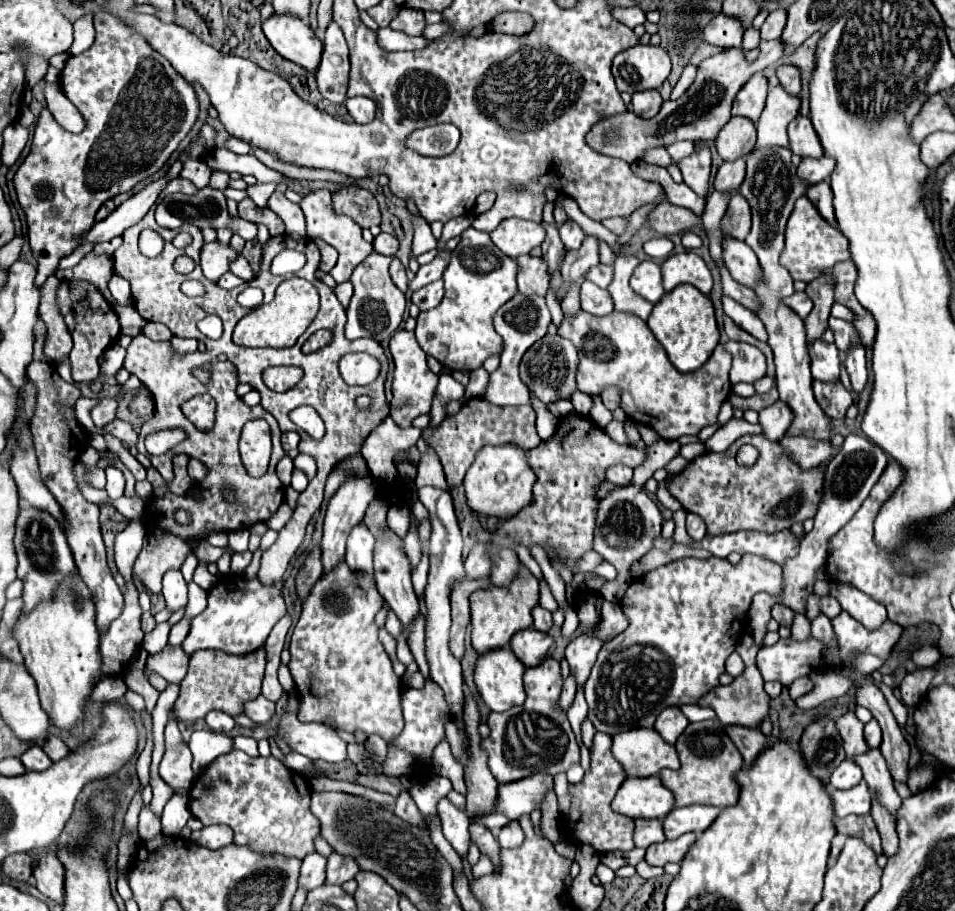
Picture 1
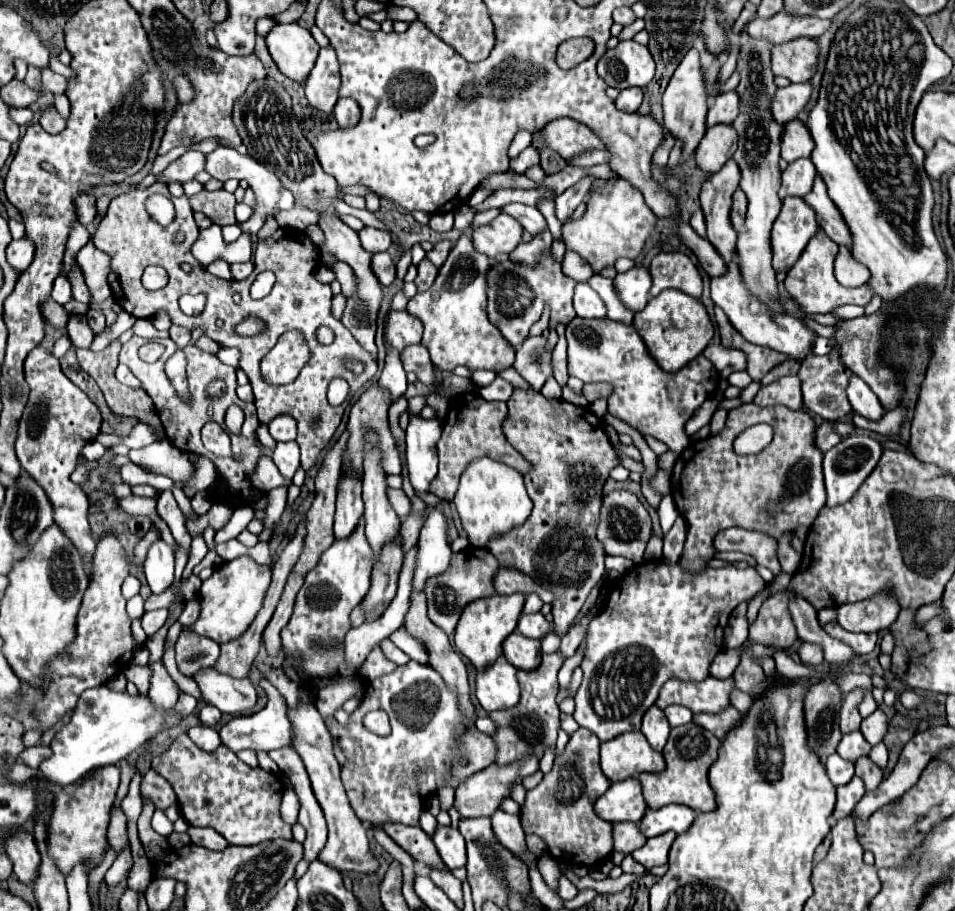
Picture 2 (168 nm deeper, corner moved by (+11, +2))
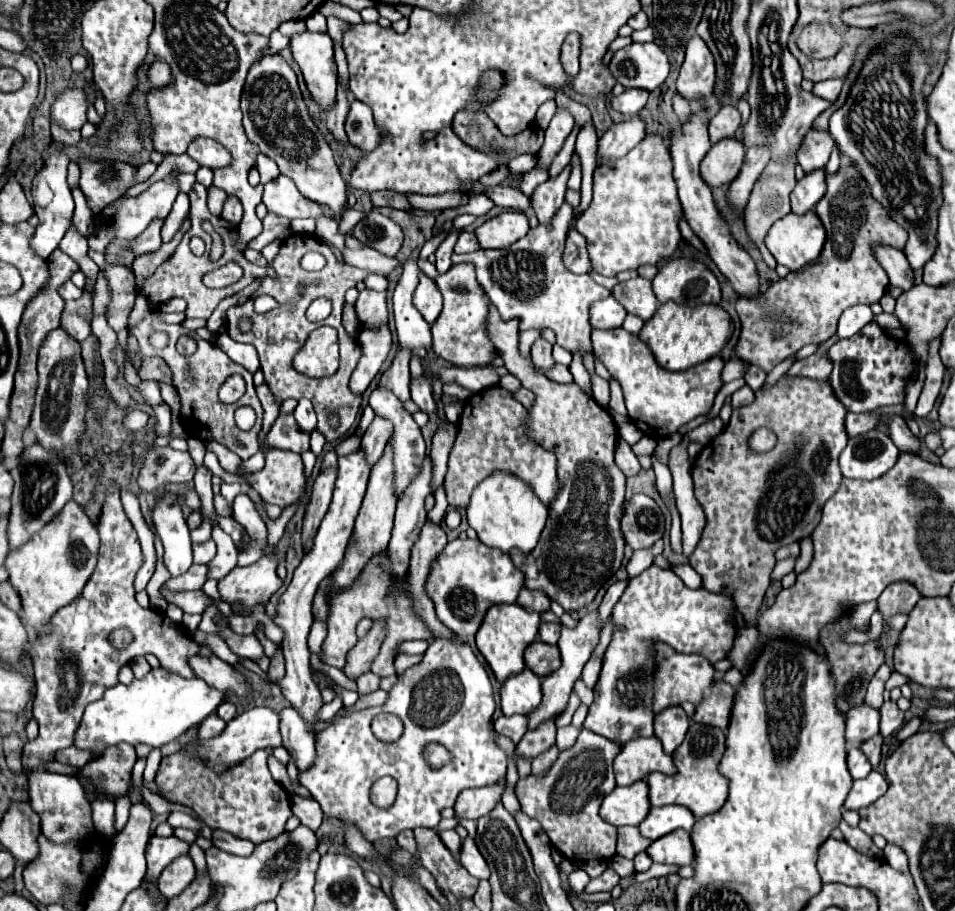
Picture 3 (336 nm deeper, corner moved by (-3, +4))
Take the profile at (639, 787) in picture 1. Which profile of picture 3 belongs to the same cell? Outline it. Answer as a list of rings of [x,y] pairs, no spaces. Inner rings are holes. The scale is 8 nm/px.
[[[644,780],[626,788],[614,788],[600,808],[600,816],[612,826],[638,826],[650,810],[648,784]]]

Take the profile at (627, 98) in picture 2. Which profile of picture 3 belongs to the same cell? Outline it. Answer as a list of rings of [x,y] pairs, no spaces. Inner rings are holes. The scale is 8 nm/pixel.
[[[624,90],[620,96],[614,96],[610,100],[612,108],[626,114],[626,116],[634,116],[638,114],[648,102],[648,92],[644,90]]]

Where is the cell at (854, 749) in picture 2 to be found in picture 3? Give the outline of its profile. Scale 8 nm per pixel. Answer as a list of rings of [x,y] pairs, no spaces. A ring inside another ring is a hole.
[[[860,704],[846,716],[846,738],[864,742],[878,732],[878,722],[880,712],[876,708],[870,708],[868,704]]]

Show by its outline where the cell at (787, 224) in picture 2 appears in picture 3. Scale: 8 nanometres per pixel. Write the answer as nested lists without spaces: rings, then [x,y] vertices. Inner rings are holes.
[[[790,212],[774,222],[766,236],[766,246],[778,264],[800,270],[820,256],[824,240],[826,232],[816,212],[806,212],[804,216]]]

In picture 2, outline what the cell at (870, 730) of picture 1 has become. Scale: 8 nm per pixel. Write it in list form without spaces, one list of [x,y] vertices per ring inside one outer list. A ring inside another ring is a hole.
[[[876,710],[874,714],[870,714],[868,718],[862,720],[862,726],[860,726],[860,732],[864,734],[864,738],[874,746],[878,742],[882,742],[884,734],[886,734],[886,728],[888,728],[888,720],[886,720],[886,714],[882,710]]]

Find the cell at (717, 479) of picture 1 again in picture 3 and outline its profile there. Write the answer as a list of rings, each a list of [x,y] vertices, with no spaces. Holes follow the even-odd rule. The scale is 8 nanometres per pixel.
[[[782,376],[776,384],[764,384],[754,394],[756,398],[752,404],[732,410],[732,418],[722,434],[708,442],[692,464],[694,494],[706,512],[706,528],[690,556],[690,564],[702,576],[706,590],[732,596],[747,627],[754,625],[756,612],[770,584],[770,574],[776,564],[774,550],[802,540],[804,534],[812,534],[820,522],[824,502],[838,490],[842,480],[838,456],[848,442],[848,434],[844,432],[848,410],[832,396],[828,380],[820,382],[800,376]],[[758,428],[770,428],[776,434],[778,442],[772,450],[754,452],[748,446],[748,438]]]

